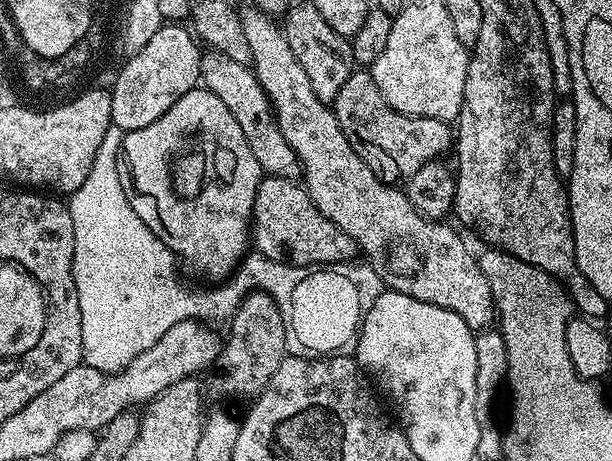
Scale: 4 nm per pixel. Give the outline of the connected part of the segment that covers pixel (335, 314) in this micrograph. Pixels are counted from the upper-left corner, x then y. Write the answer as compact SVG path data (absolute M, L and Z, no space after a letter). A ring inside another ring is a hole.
M110 124L107 132L103 136L103 144L99 144L99 152L95 152L95 160L91 164L91 172L87 172L87 180L83 180L83 184L68 199L67 205L71 212L71 220L75 228L75 256L73 257L73 279L75 280L75 288L79 296L79 312L81 313L81 323L83 324L83 362L84 365L91 368L99 368L99 372L104 374L118 374L123 367L131 364L131 360L135 360L135 356L139 356L143 352L147 352L147 348L151 348L151 344L155 344L155 340L159 340L159 336L163 336L163 332L168 332L170 328L175 328L175 324L183 324L184 322L204 322L206 324L228 323L229 319L239 308L239 304L243 299L251 293L252 290L266 290L275 300L275 304L279 304L279 312L285 321L285 348L286 351L292 352L297 356L329 356L334 352L344 351L345 345L352 343L357 337L358 329L361 325L361 319L364 318L366 309L375 299L381 295L383 283L381 277L374 272L373 267L368 261L361 262L346 260L343 262L322 262L311 266L292 266L286 262L276 262L267 256L256 252L246 253L241 260L241 265L229 275L228 279L220 284L213 284L210 290L192 290L191 287L185 286L185 282L181 279L181 274L177 271L179 259L173 255L171 248L167 248L167 244L163 244L163 240L159 240L159 236L155 236L155 232L151 232L151 228L147 228L147 224L143 224L143 220L139 220L139 216L135 216L135 208L131 208L131 204L127 200L127 196L123 192L123 184L119 180L119 168L117 163L121 154L121 139L123 131L117 126Z

